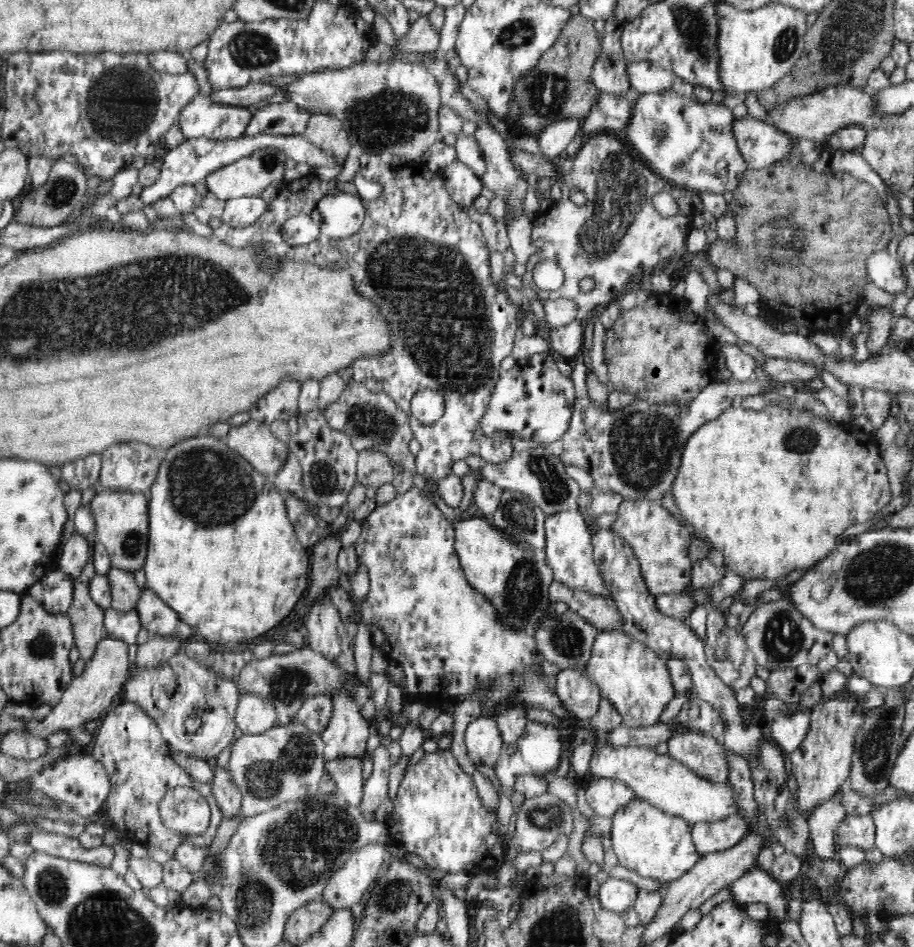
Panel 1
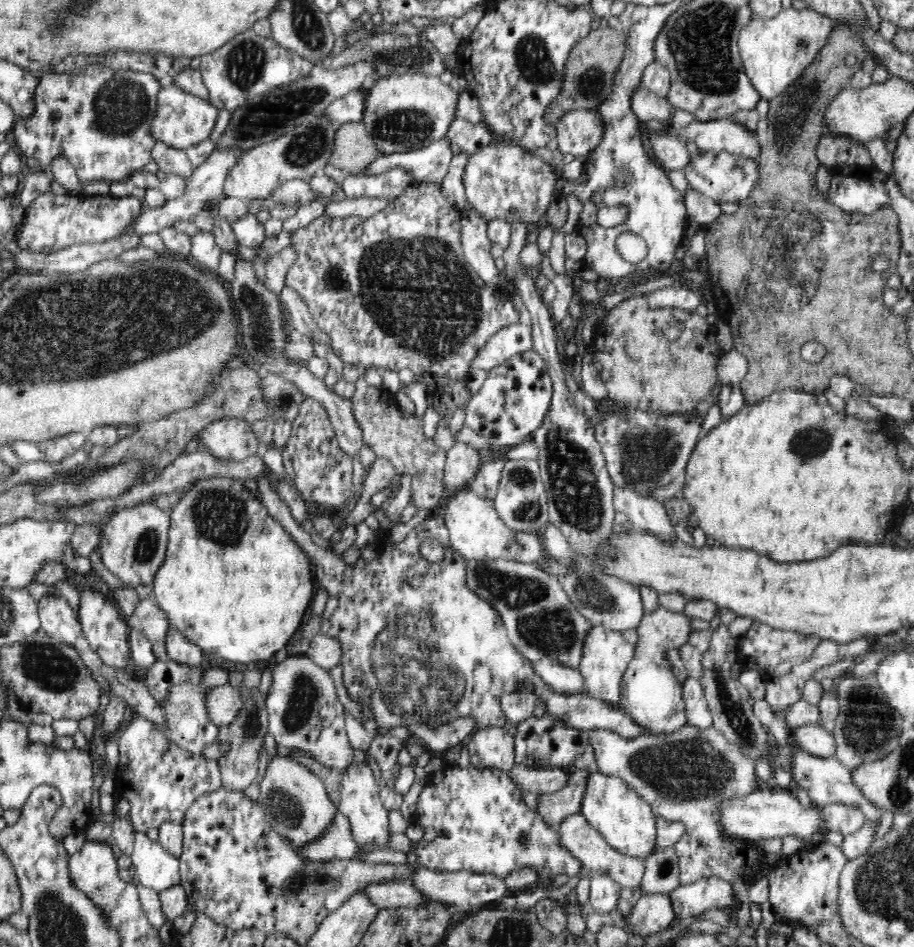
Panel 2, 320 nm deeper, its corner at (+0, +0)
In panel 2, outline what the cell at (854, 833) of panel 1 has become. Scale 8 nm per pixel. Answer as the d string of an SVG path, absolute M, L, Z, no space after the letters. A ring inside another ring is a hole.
M828 804L821 808L821 812L827 828L840 832L844 837L862 828L867 818L856 805Z

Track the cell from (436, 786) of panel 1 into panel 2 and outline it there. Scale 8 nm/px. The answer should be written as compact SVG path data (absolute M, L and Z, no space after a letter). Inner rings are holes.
M457 765L442 767L430 774L430 782L426 783L419 795L415 822L422 824L424 836L416 843L414 850L416 862L424 868L436 872L458 872L458 870L471 870L480 874L496 874L503 879L511 872L521 868L532 868L537 878L550 878L553 880L558 874L565 874L569 878L582 875L583 866L572 856L566 846L562 846L559 839L559 829L547 825L545 820L534 810L530 810L522 799L522 792L516 789L508 773L497 768L479 769L472 765L461 768Z

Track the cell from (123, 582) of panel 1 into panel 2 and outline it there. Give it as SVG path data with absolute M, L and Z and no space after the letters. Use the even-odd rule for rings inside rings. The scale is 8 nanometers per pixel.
M153 597L140 600L136 612L132 613L127 620L130 629L138 629L152 644L165 643L170 630L169 620Z

